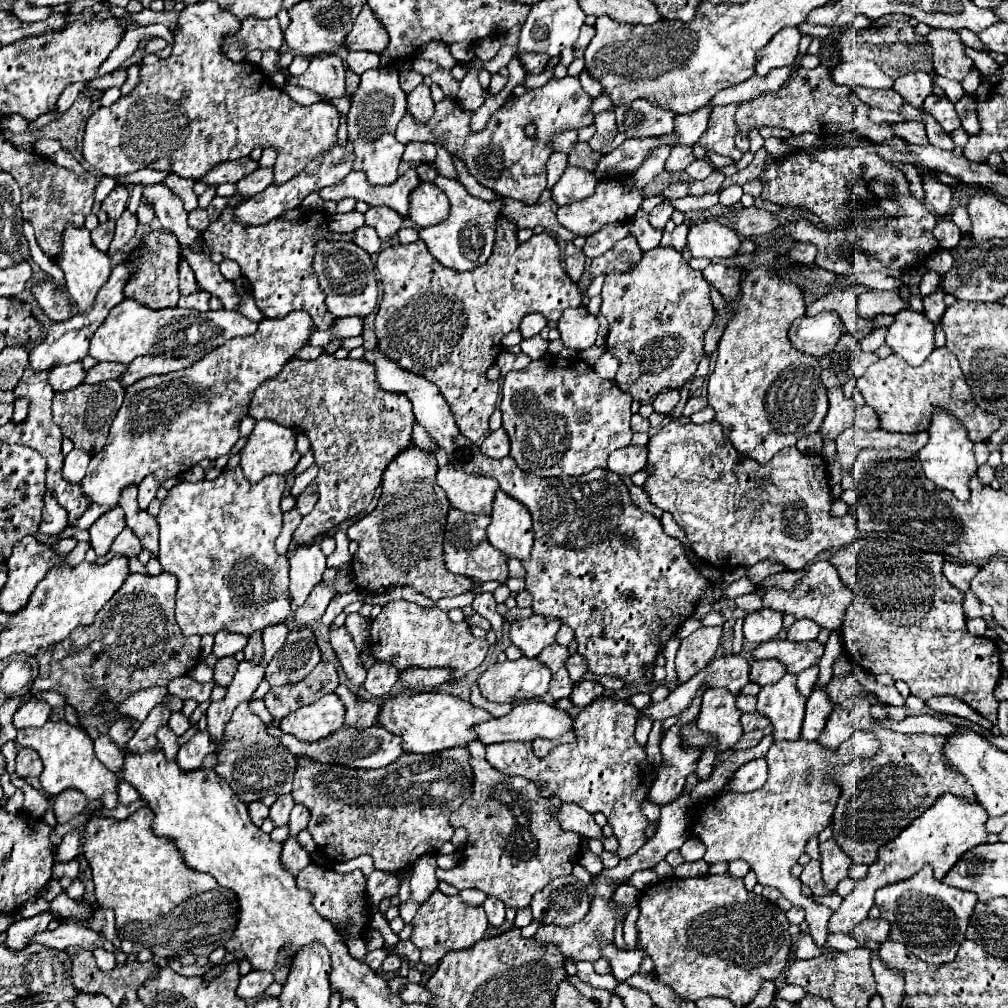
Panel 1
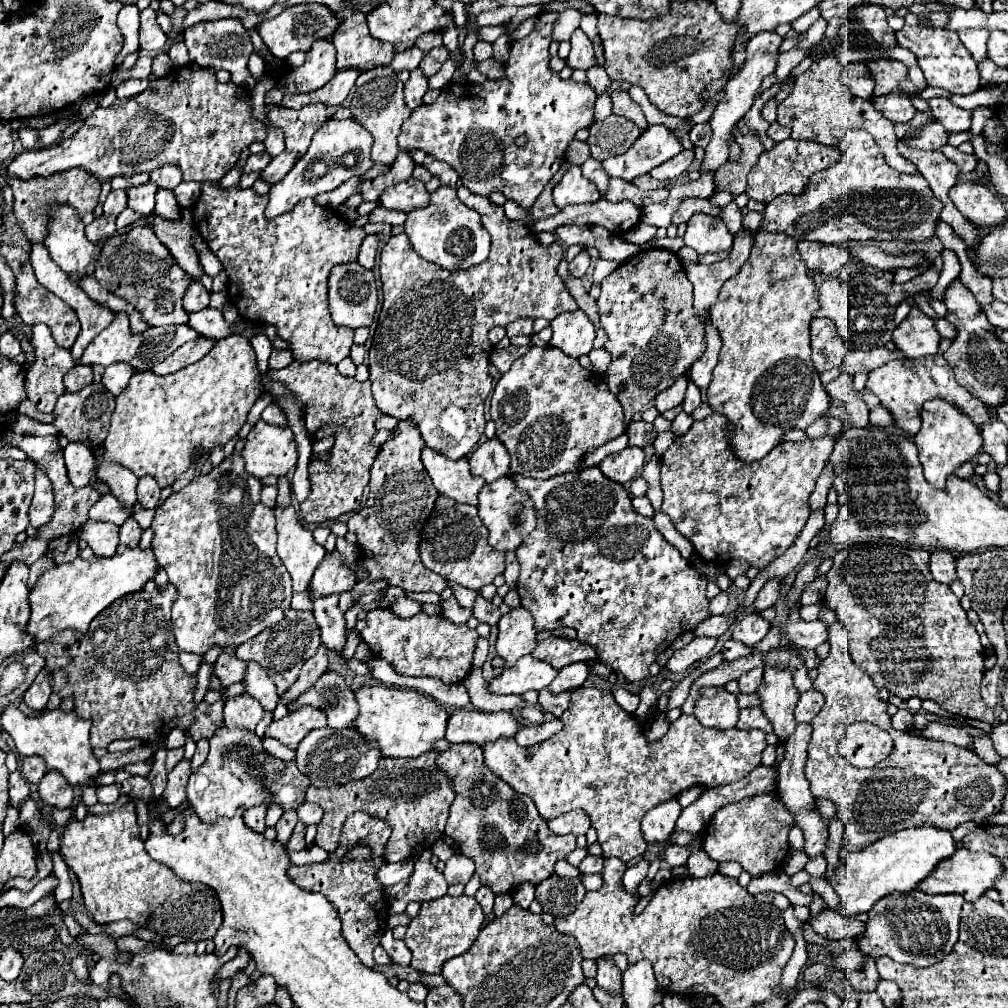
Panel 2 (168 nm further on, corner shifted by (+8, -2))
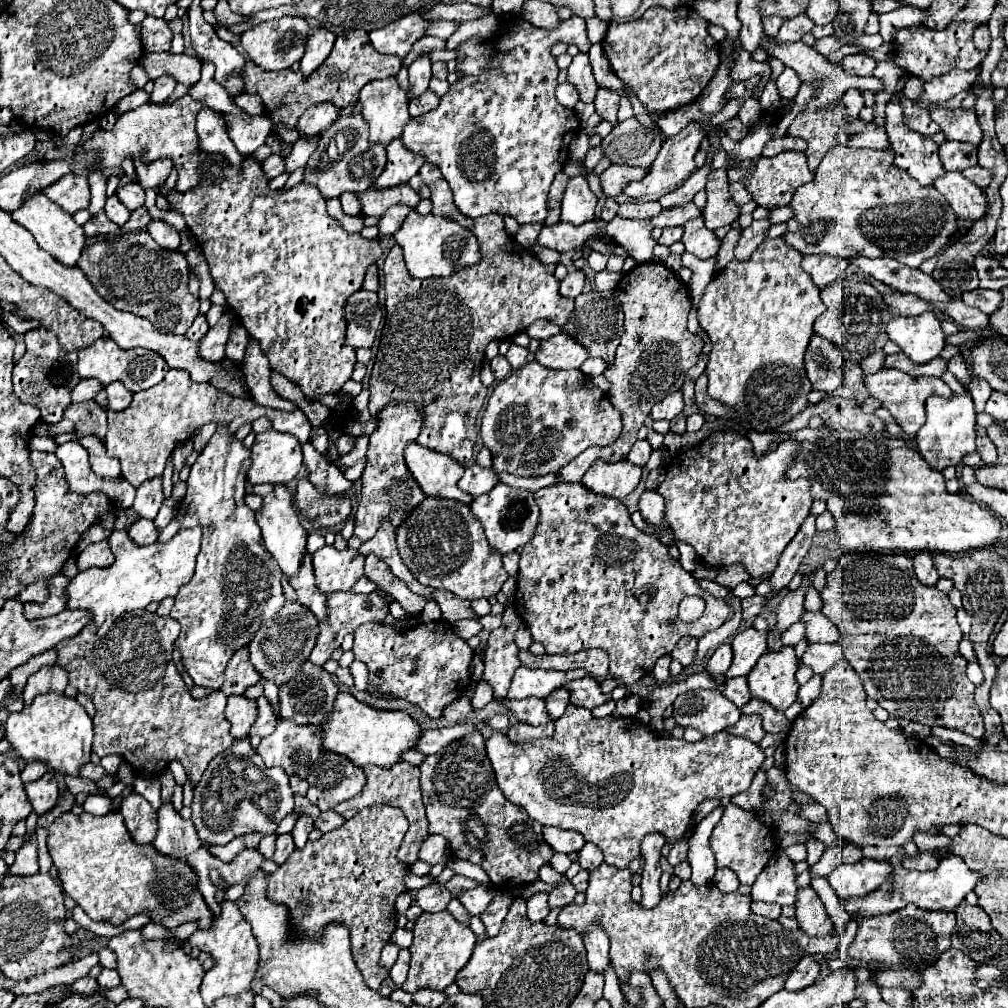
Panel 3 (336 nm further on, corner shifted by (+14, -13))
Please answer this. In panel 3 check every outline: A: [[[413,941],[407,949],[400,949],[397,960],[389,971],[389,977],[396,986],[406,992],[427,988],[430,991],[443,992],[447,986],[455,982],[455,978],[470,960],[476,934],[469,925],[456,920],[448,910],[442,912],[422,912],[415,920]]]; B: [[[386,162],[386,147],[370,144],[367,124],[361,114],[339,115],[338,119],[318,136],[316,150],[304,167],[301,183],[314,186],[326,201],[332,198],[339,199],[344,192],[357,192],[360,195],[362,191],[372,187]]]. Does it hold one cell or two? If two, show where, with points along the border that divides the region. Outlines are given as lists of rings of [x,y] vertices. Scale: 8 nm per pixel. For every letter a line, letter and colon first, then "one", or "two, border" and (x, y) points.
A: two, border (407, 948), (410, 957), (406, 977), (401, 987)
B: one

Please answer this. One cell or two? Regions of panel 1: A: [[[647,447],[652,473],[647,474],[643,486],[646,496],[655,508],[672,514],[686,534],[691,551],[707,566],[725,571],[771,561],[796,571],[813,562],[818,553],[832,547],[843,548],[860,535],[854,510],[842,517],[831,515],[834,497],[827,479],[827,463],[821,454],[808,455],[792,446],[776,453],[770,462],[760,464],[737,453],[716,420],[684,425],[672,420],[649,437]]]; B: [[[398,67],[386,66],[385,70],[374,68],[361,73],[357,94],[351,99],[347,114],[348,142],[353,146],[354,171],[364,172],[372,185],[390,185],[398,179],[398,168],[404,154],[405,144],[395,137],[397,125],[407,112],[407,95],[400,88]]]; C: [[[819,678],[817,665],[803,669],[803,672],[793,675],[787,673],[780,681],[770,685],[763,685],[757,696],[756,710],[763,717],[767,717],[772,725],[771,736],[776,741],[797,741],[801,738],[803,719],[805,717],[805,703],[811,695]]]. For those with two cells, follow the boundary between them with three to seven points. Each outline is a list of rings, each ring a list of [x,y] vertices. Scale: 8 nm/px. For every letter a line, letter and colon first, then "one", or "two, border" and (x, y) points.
A: one
B: one
C: two, border (796, 675), (795, 687), (806, 698)

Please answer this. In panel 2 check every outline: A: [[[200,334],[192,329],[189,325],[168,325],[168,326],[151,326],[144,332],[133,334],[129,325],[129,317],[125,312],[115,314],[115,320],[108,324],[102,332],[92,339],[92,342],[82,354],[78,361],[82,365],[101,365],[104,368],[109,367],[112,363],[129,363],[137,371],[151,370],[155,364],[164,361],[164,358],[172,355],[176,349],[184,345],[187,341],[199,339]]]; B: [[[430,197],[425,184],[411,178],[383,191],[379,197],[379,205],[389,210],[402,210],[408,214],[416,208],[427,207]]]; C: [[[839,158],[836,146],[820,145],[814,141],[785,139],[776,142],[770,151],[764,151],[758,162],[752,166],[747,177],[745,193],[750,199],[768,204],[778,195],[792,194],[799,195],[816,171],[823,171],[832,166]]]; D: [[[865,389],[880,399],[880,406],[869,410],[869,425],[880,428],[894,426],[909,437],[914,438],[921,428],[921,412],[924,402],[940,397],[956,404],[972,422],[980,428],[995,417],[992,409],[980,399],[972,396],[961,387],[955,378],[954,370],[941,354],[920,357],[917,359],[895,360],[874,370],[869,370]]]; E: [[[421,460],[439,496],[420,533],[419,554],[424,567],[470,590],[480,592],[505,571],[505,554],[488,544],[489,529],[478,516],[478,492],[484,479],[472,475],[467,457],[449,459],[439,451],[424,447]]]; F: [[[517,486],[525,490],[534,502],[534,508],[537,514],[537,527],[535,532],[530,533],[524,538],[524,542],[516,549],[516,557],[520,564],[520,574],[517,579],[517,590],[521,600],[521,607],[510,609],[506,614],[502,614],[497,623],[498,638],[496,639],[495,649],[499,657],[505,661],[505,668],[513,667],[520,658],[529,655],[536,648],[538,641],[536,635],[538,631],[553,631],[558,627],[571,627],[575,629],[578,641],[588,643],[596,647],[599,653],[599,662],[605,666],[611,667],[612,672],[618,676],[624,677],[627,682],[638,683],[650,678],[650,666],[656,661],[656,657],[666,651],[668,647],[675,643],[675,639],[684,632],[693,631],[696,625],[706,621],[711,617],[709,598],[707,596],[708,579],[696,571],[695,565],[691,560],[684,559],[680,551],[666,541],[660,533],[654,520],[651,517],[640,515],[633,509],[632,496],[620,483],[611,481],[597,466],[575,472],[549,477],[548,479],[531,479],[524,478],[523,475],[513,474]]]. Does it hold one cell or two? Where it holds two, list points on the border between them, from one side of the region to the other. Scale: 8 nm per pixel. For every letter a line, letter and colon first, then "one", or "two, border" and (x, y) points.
A: one
B: one
C: one
D: two, border (880, 404), (891, 414), (893, 425)
E: two, border (439, 494), (446, 494), (458, 502), (474, 504), (476, 506)
F: two, border (521, 606), (531, 614), (534, 625), (538, 630)

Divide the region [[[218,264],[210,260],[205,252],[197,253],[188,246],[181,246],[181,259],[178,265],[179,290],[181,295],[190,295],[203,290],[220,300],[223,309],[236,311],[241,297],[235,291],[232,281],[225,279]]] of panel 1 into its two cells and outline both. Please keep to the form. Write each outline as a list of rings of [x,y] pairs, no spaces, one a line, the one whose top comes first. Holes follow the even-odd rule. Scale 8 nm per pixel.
[[[181,246],[181,257],[185,257],[185,260],[188,261],[200,290],[217,297],[224,307],[223,309],[238,310],[241,297],[236,293],[233,282],[225,279],[220,273],[219,265],[210,260],[209,254],[197,253],[188,246]]]
[[[181,257],[178,265],[179,274],[179,290],[181,295],[190,295],[195,291],[199,291],[200,287],[195,279],[192,268],[188,265],[185,257]]]

